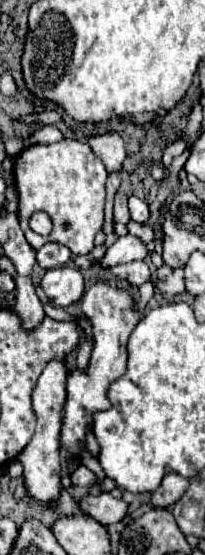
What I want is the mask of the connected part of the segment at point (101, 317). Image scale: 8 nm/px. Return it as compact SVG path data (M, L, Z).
M98 282L88 288L88 292L82 298L82 310L92 322L94 332L94 348L90 356L90 366L86 372L72 372L68 376L66 384L66 406L64 406L64 418L62 418L62 432L60 432L60 444L74 456L80 456L80 448L84 446L86 430L92 426L92 414L98 410L108 410L110 402L106 398L108 386L124 374L126 366L126 342L134 326L140 322L142 314L134 310L134 300L128 292L108 286L104 282Z

